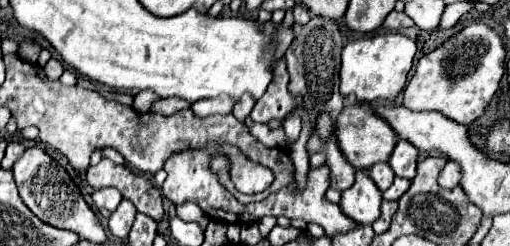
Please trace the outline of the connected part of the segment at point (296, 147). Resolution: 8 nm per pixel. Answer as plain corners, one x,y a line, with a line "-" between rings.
303,126
301,138
291,146
291,158
295,164
295,186
297,190
305,190
307,186
307,174
309,174
309,154
305,150
305,142
309,138
309,128

